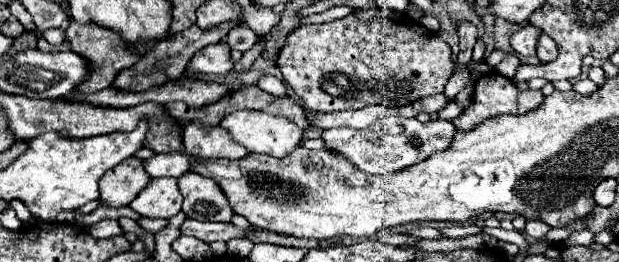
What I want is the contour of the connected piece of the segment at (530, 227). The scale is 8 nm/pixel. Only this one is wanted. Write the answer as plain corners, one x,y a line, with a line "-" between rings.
526,221
524,231
526,231
526,233
528,233
532,239
542,241
542,239
546,237
546,233
550,231
550,227
548,227
546,223
540,223
540,221

